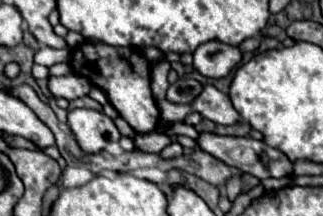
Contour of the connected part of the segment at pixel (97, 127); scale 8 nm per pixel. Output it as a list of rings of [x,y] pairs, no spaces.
[[[75,108],[67,112],[67,124],[79,144],[87,154],[101,152],[109,142],[119,140],[119,130],[113,120],[103,112],[89,108]]]

